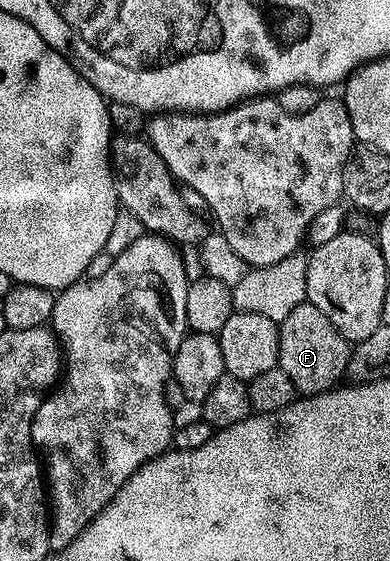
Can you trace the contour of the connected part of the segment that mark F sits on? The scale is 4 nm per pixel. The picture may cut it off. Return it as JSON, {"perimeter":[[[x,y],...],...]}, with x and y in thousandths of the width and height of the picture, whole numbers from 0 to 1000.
{"perimeter":[[[790,535],[769,538],[746,556],[746,563],[718,574],[710,590],[710,651],[726,663],[736,663],[736,670],[746,670],[746,684],[762,693],[764,704],[831,702],[887,672],[900,611]]]}

